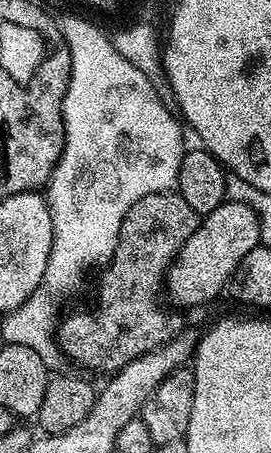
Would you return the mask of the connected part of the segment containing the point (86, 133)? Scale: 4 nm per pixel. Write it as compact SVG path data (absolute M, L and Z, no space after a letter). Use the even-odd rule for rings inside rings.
M78 16L61 17L62 39L70 54L70 70L64 85L66 97L60 100L60 115L66 128L66 145L58 165L50 175L48 203L52 214L52 250L44 270L45 291L66 296L82 284L82 275L93 264L105 265L118 245L124 214L148 194L177 189L177 174L184 153L179 117L166 109L167 101L159 96L152 82L128 58L116 50L113 39L105 36L90 20Z

